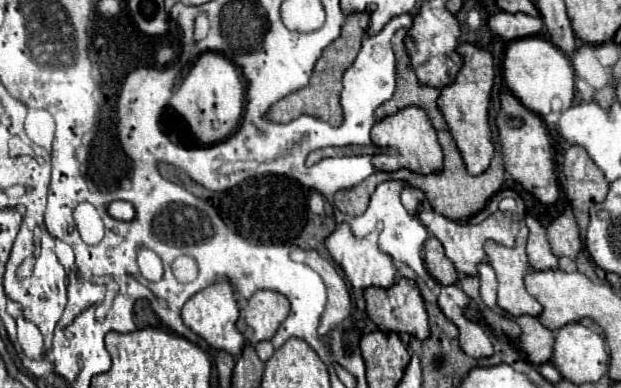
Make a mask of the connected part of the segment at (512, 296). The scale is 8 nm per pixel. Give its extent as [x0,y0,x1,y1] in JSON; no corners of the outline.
[486,220,542,316]

